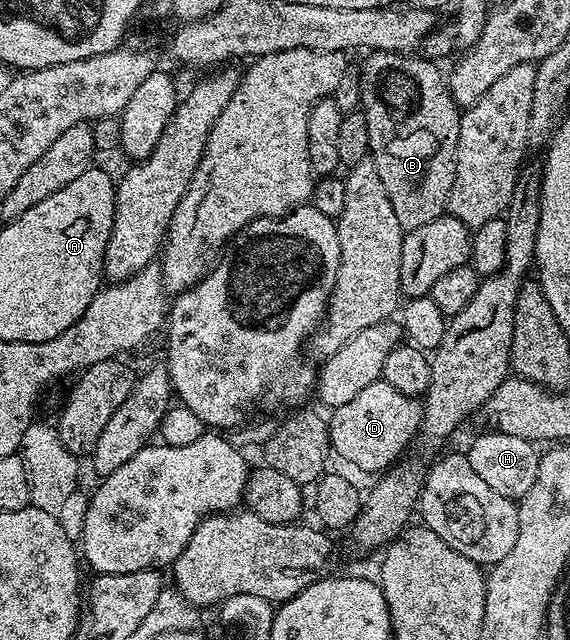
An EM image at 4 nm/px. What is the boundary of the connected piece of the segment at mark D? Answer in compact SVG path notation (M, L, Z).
M377 379L356 397L351 397L347 405L332 408L327 419L332 454L361 471L384 473L408 452L405 450L409 442L418 438L424 412L420 398L399 393L399 389Z

